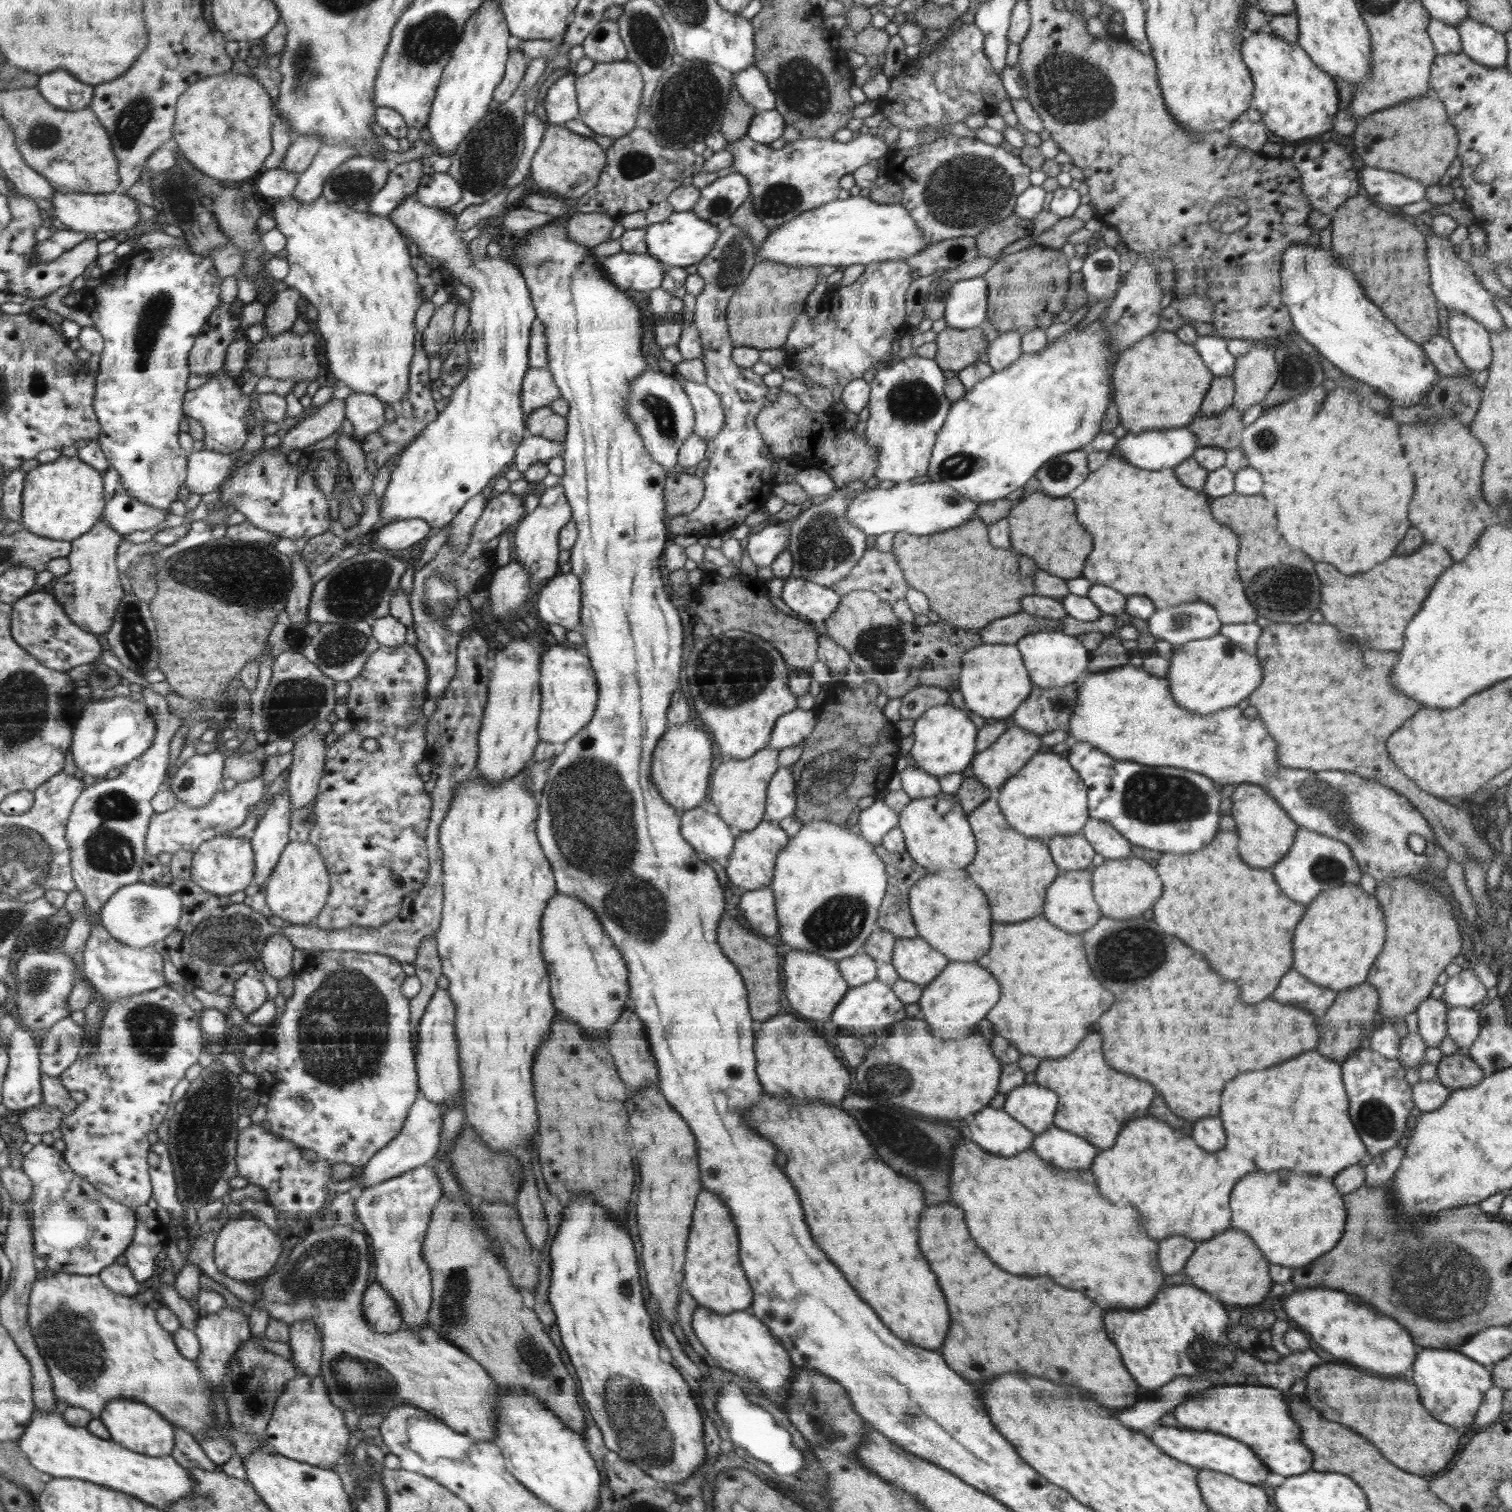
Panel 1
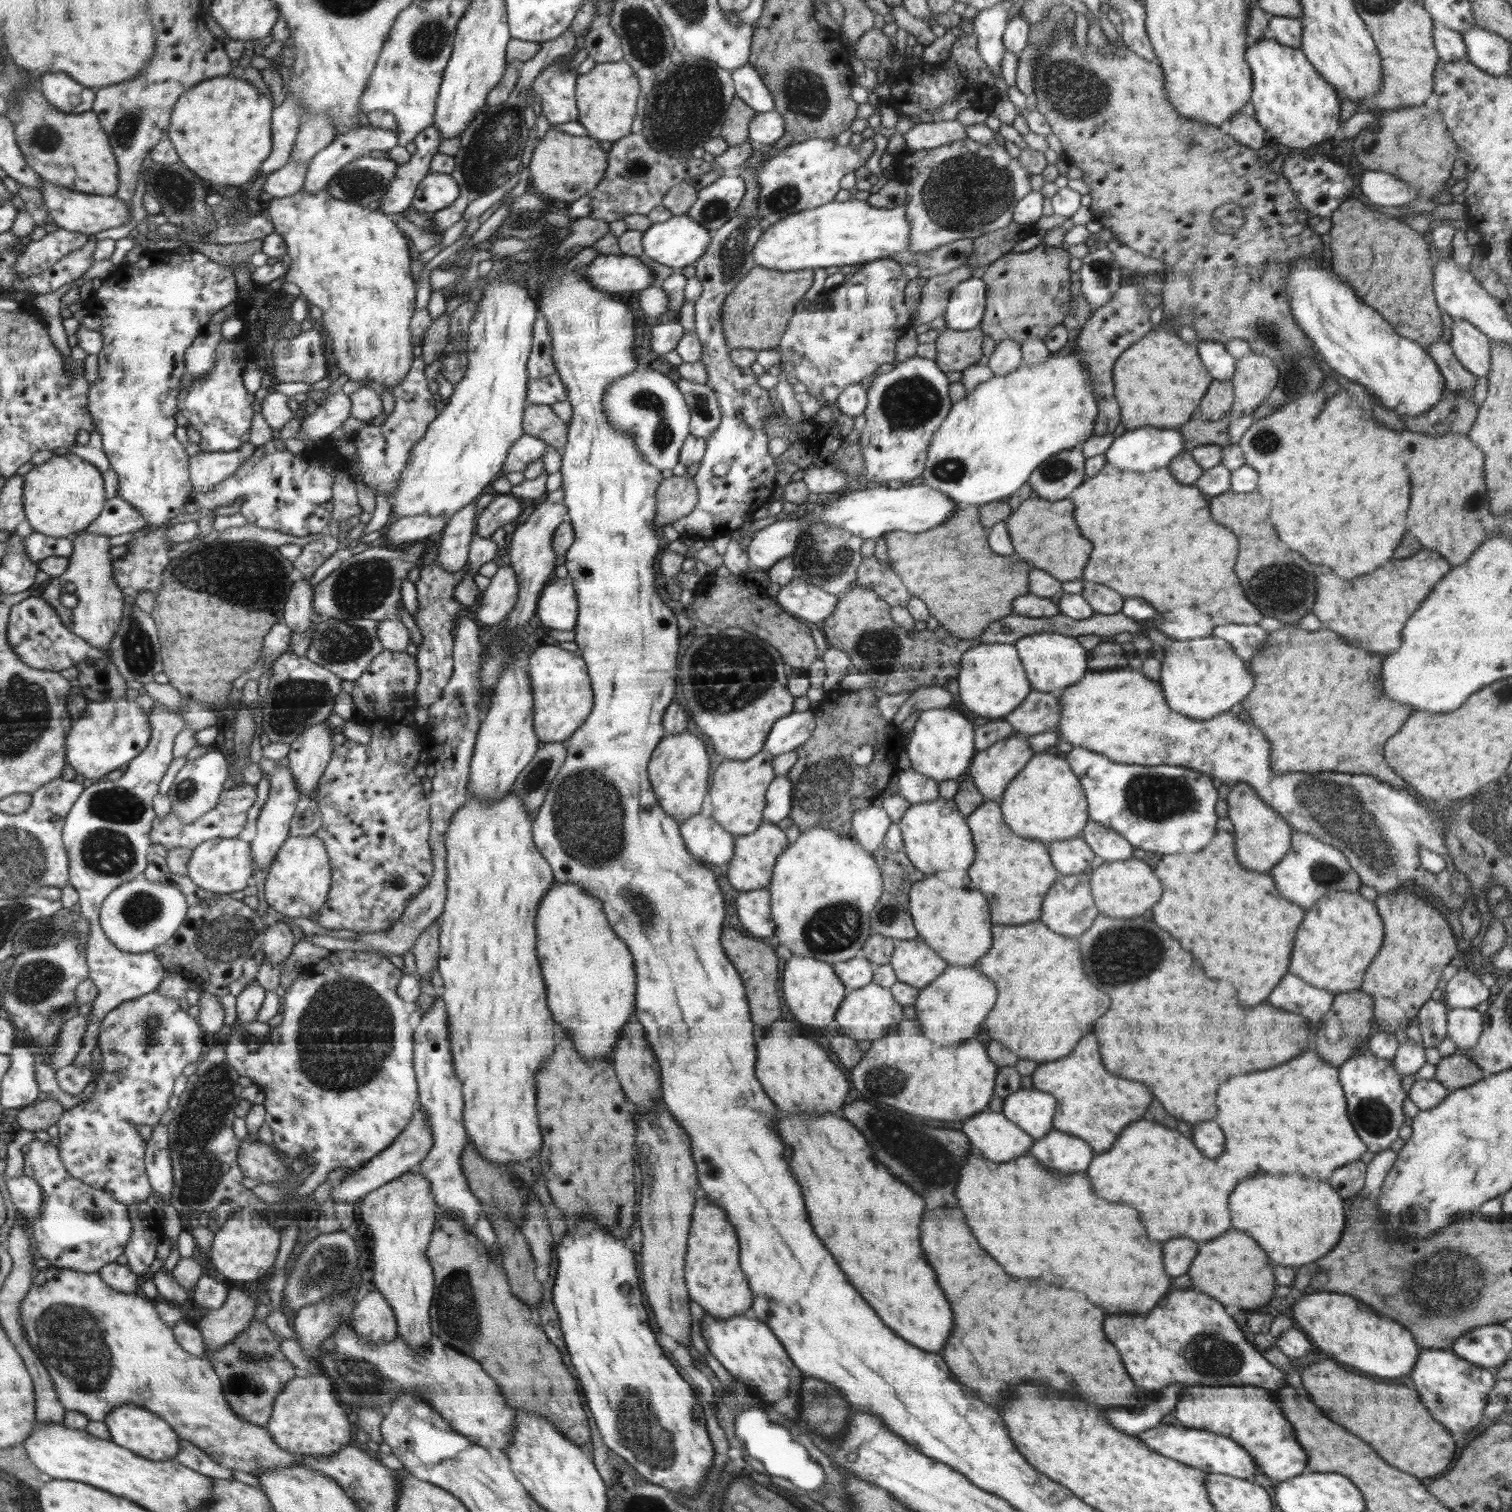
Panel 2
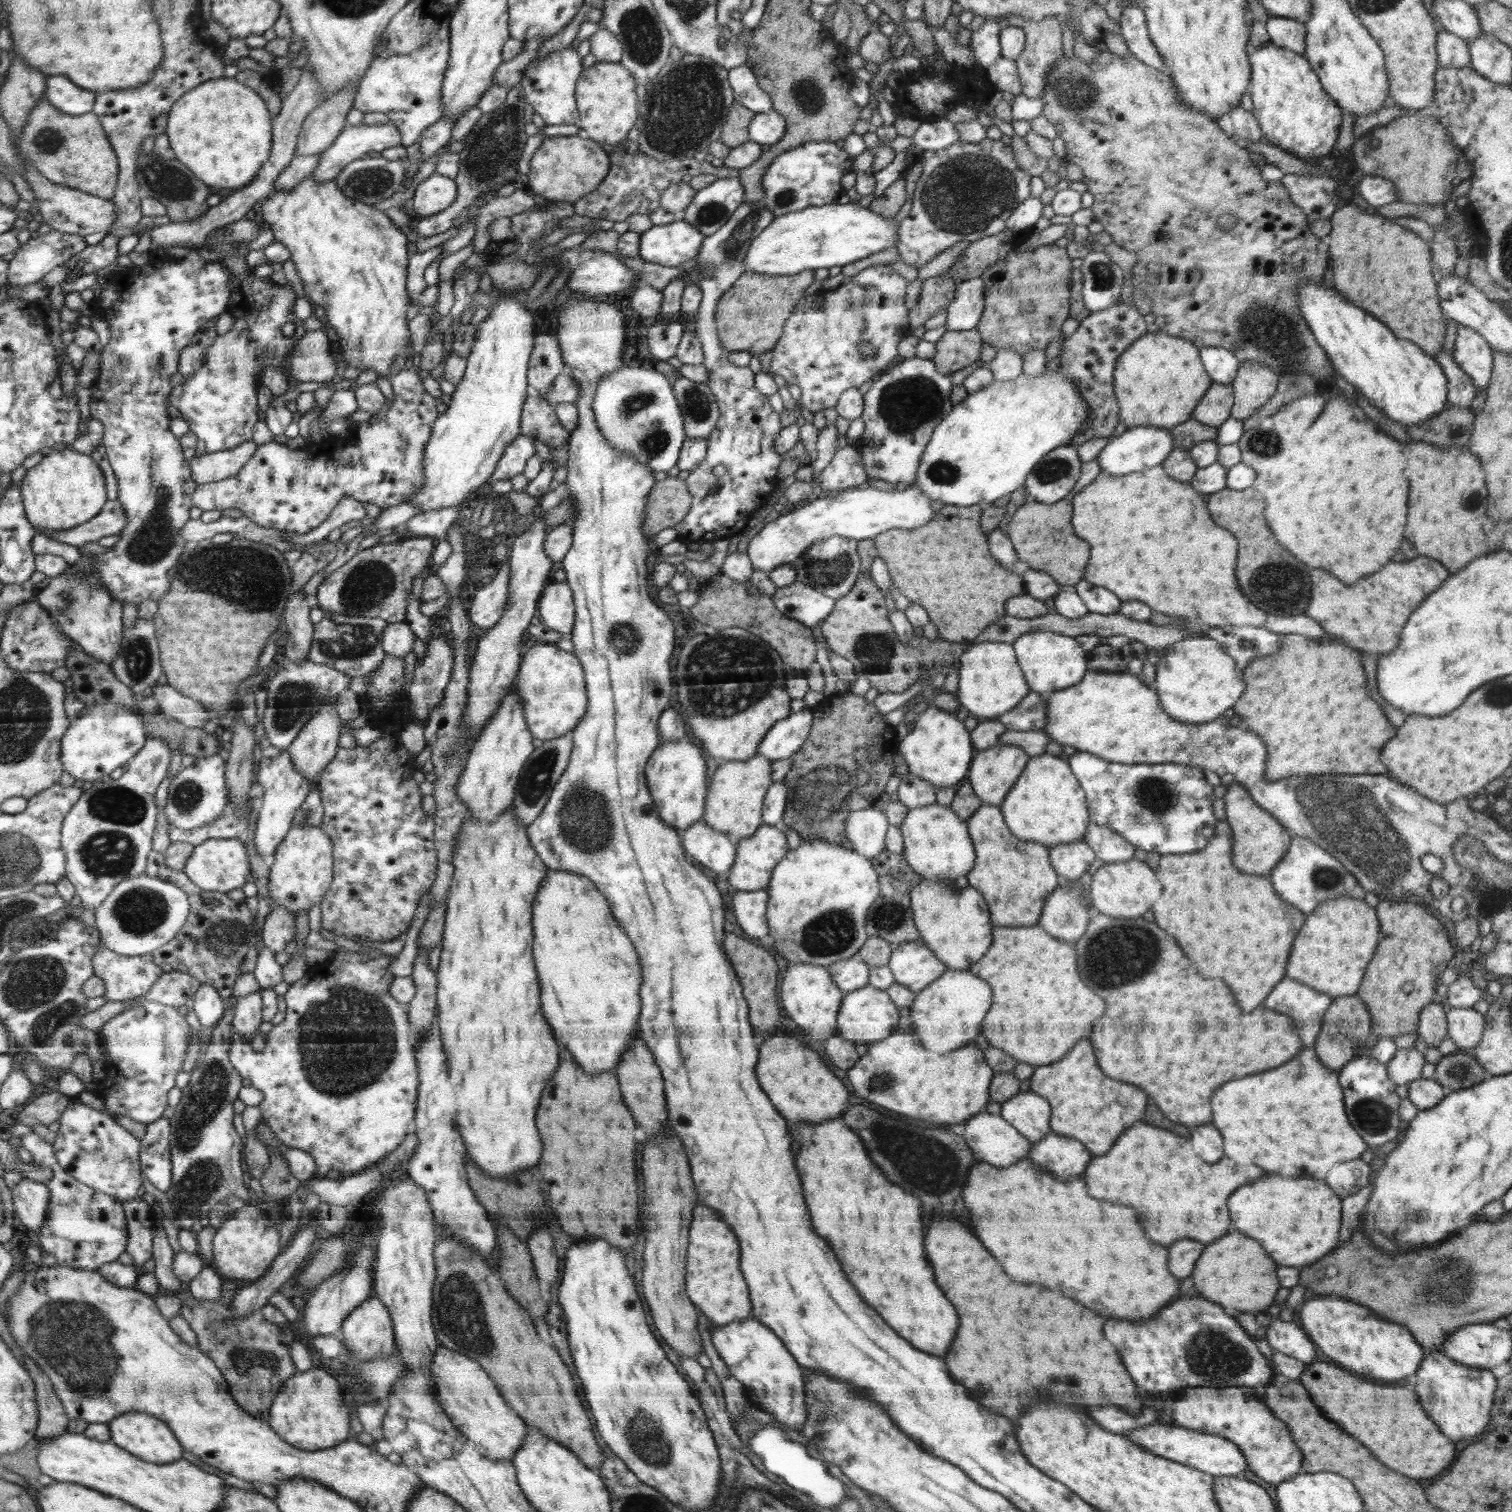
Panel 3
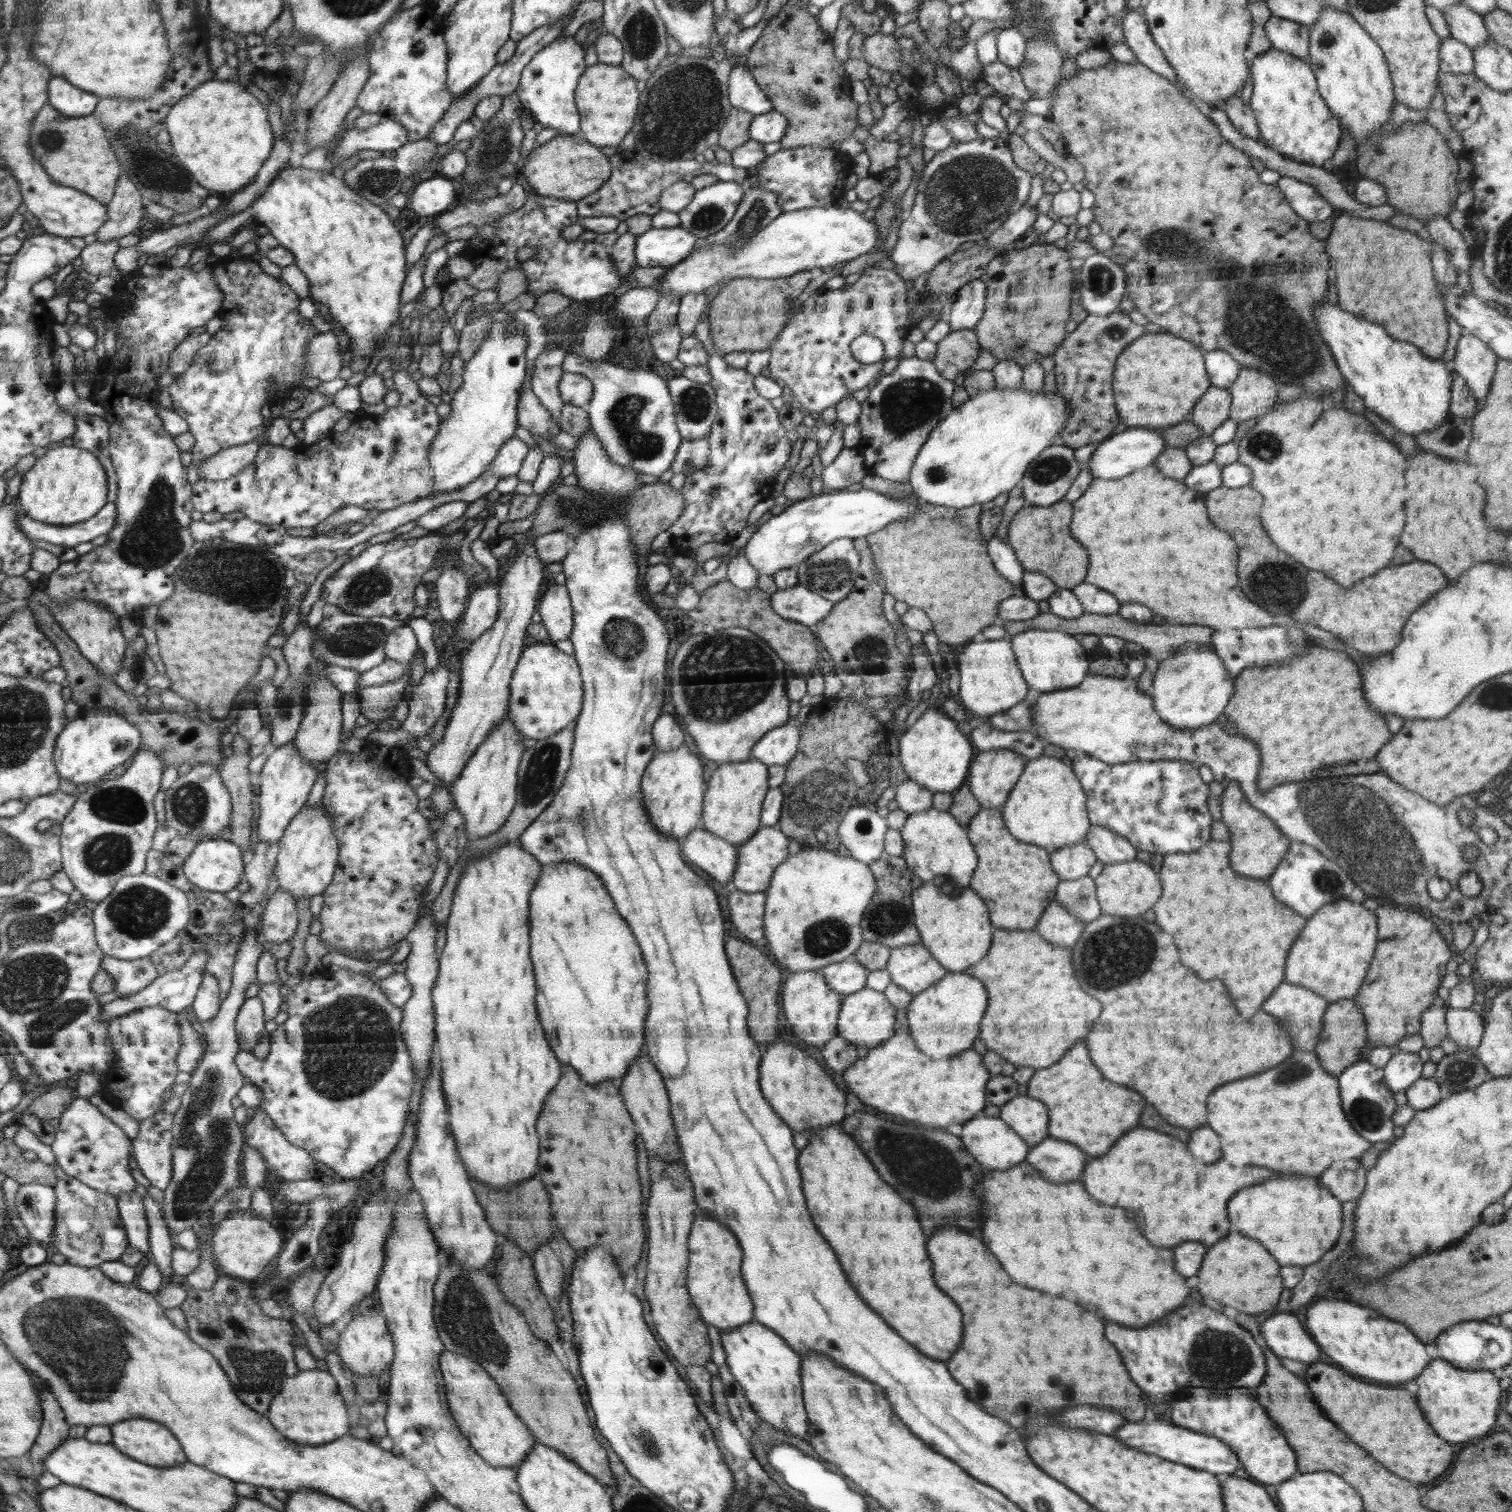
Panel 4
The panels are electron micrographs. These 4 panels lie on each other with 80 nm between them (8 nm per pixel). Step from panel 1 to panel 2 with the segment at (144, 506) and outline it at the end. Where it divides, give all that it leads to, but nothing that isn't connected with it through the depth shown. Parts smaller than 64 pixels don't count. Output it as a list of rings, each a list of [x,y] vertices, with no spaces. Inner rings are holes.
[[[119,494],[107,500],[98,520],[81,530],[80,534],[105,534],[118,536],[140,531],[145,527],[145,518],[139,510],[126,502]]]

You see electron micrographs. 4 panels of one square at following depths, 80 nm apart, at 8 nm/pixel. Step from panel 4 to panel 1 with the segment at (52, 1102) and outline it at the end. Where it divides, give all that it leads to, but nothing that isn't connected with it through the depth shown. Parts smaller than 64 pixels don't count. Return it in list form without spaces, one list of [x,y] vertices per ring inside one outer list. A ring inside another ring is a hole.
[[[42,1103],[22,1112],[19,1121],[22,1130],[27,1133],[45,1134],[58,1129],[63,1116],[58,1108]]]

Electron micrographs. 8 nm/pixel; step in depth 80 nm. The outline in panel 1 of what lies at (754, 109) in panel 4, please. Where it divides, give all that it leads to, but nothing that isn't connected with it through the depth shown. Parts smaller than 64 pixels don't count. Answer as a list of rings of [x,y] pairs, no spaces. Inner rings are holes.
[[[754,65],[734,73],[734,85],[756,112],[775,110],[775,94],[770,90],[763,71]]]

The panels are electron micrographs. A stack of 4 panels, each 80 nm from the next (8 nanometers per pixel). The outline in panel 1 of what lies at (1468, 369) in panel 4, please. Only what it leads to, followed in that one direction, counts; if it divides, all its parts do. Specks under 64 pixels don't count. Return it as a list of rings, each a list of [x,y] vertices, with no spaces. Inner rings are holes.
[[[1450,310],[1449,341],[1464,363],[1464,368],[1486,370],[1491,363],[1490,332],[1475,318]]]

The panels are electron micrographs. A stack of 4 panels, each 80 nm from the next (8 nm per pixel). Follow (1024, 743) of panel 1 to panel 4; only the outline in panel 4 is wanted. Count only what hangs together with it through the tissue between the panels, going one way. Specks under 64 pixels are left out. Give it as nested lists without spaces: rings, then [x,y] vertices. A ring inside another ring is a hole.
[[[1005,748],[977,752],[966,780],[981,808],[1001,809],[1026,765],[1022,754]]]

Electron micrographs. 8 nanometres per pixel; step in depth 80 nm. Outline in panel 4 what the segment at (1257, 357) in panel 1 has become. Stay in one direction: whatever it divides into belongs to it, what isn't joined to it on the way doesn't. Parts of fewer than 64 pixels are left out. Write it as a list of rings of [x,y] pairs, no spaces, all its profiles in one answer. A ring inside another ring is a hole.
[[[1241,368],[1236,381],[1228,388],[1231,394],[1230,420],[1238,424],[1253,418],[1261,418],[1274,409],[1277,404],[1278,384],[1263,372],[1253,368]]]

